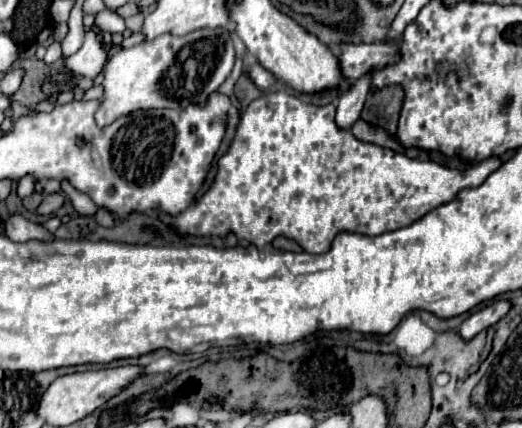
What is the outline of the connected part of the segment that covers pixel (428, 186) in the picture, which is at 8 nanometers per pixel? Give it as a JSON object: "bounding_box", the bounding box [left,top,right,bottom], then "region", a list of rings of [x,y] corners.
{"bounding_box":[161,89,501,253],"region":[[[283,89],[249,103],[227,155],[221,157],[217,165],[219,171],[211,189],[181,215],[161,217],[165,223],[173,223],[181,233],[191,235],[225,237],[227,233],[235,233],[237,239],[245,239],[257,247],[285,235],[295,239],[309,253],[327,253],[335,235],[341,231],[381,235],[411,225],[431,209],[457,199],[461,189],[479,187],[495,169],[499,169],[501,159],[489,157],[463,171],[433,161],[409,159],[391,149],[355,139],[349,129],[341,131],[335,125],[333,103],[313,105],[293,91]]]}

